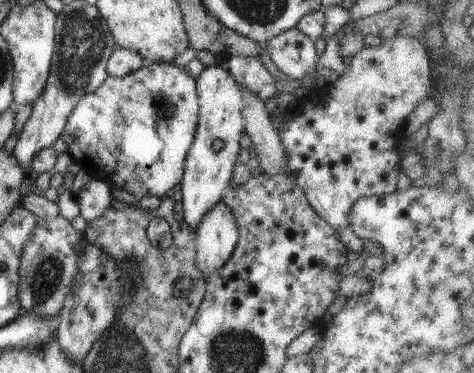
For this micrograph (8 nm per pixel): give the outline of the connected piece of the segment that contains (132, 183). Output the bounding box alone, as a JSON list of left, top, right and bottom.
[60,62,199,198]

